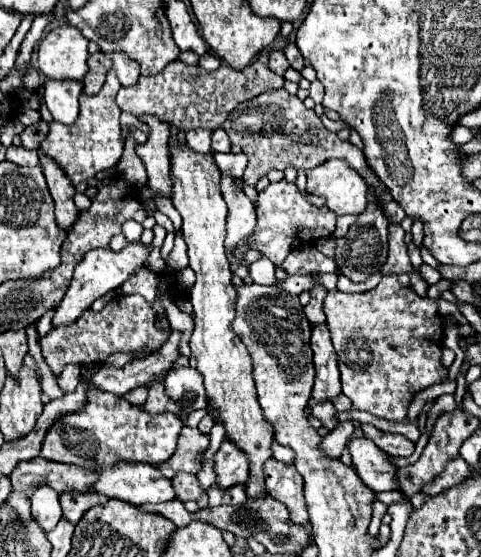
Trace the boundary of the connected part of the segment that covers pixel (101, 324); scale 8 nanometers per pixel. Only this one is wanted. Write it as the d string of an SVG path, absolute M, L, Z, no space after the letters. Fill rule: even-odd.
M163 272L163 274L159 274L157 300L153 304L149 304L143 296L133 294L133 296L121 296L121 300L113 298L97 314L93 310L87 310L87 314L83 314L83 318L79 318L79 322L75 322L71 326L59 326L59 330L53 328L41 340L43 360L47 362L51 372L55 376L59 376L67 364L89 364L89 362L99 362L101 364L113 352L131 352L133 360L155 354L169 338L169 332L165 332L161 328L155 328L157 318L167 318L165 308L159 302L161 292L171 294L173 300L177 302L179 298L185 298L185 296L177 294L177 290L179 290L179 284L175 282L175 276L171 272Z

